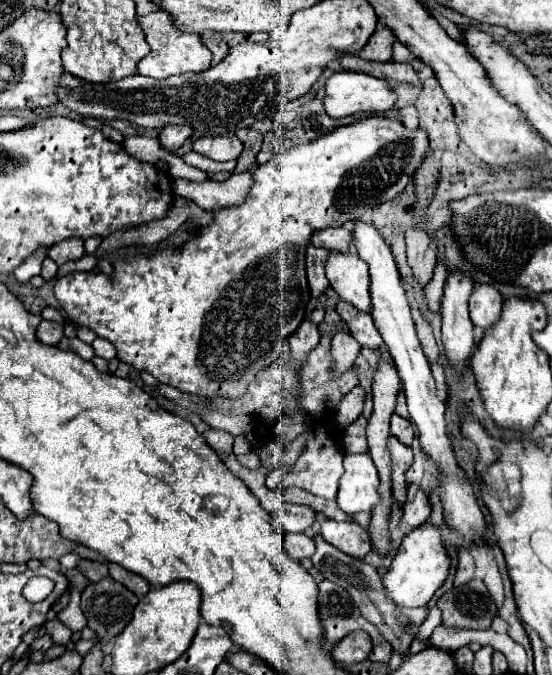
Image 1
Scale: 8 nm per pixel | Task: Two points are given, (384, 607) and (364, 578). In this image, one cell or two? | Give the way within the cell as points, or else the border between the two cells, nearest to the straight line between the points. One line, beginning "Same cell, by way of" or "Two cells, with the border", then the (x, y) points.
Same cell, by way of (371, 593)

